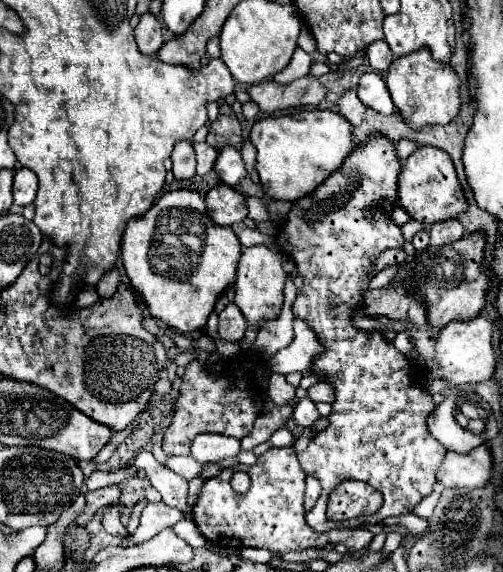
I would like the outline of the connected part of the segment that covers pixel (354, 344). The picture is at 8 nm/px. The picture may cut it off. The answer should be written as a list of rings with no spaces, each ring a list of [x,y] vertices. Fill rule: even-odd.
[[[370,141],[366,149],[354,149],[350,157],[342,163],[342,167],[332,173],[322,185],[316,187],[314,195],[302,197],[294,203],[294,207],[288,213],[288,219],[284,227],[278,233],[278,245],[280,251],[296,263],[298,275],[304,279],[304,285],[298,289],[292,313],[298,319],[304,319],[320,337],[326,351],[316,357],[314,371],[326,373],[328,381],[336,387],[336,401],[332,403],[330,413],[330,425],[326,431],[318,433],[308,449],[298,455],[298,461],[306,473],[314,473],[322,485],[322,495],[316,501],[316,505],[306,513],[306,523],[312,531],[324,533],[334,527],[358,527],[368,523],[382,523],[390,515],[404,515],[412,513],[414,507],[432,493],[434,489],[434,475],[438,465],[442,463],[442,457],[446,455],[446,449],[442,443],[438,443],[428,427],[426,419],[434,409],[432,397],[424,391],[420,383],[416,383],[416,371],[410,361],[398,353],[392,343],[384,341],[380,333],[362,333],[356,331],[352,325],[352,309],[362,305],[362,291],[368,289],[370,275],[368,269],[374,265],[378,255],[392,247],[402,247],[404,237],[398,225],[394,225],[388,219],[388,213],[392,205],[396,203],[398,193],[398,173],[400,173],[400,161],[396,157],[394,145],[390,141]],[[356,479],[372,485],[376,491],[382,493],[384,503],[380,511],[372,517],[358,517],[344,523],[334,523],[326,519],[326,503],[334,487],[342,481]]]

